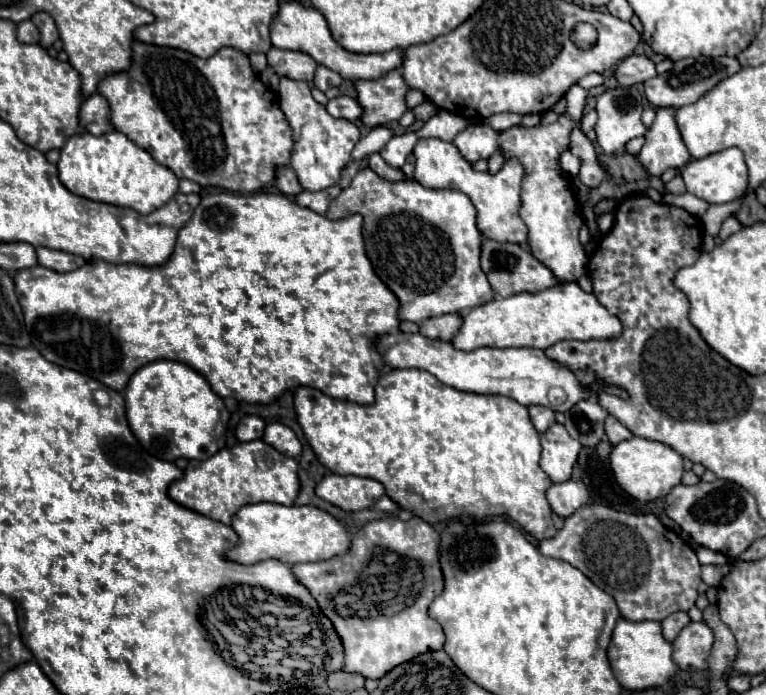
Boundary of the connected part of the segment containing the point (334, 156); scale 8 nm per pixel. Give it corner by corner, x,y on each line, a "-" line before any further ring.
281,77
277,89
277,103
293,129
295,147
291,155
291,167
297,173
303,189
323,191
327,187
339,185
341,173
351,161
351,151
361,139
359,127
347,119
331,117
327,109
311,97
311,89
305,81
293,81
289,77

